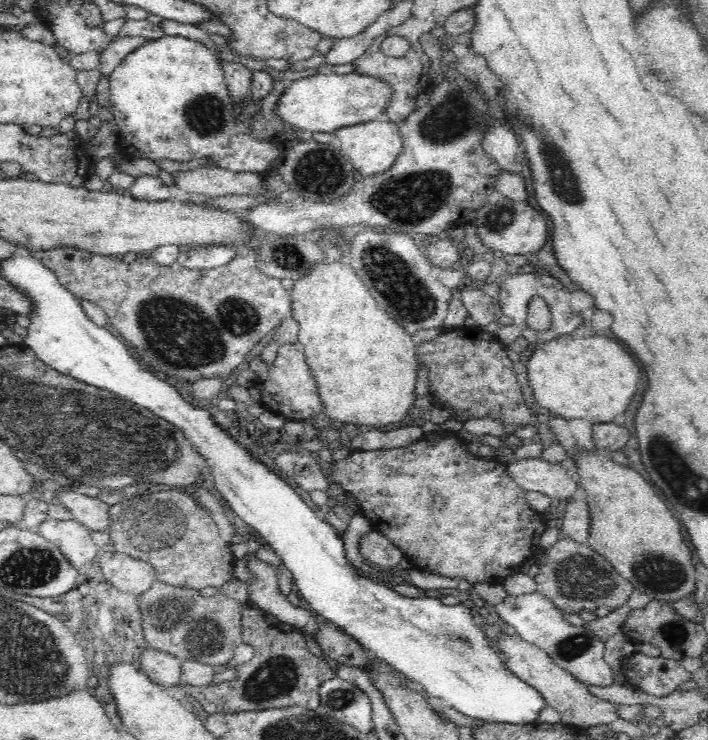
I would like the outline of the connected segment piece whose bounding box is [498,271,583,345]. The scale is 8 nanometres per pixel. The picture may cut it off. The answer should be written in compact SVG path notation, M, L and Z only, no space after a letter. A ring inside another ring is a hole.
M519 271L518 274L512 274L510 278L506 278L506 280L503 281L500 290L500 300L498 300L498 302L500 303L501 310L504 312L507 322L520 327L524 332L523 337L526 338L526 340L540 345L562 334L568 334L572 332L572 330L576 330L576 328L580 328L580 326L583 325L582 316L572 308L572 304L570 304L570 292L564 290L561 280L557 280L556 277L552 277L541 271L531 274L520 273ZM534 296L542 296L542 298L548 302L548 306L550 306L552 324L548 330L535 331L526 323L528 302L530 302L530 298L534 298Z

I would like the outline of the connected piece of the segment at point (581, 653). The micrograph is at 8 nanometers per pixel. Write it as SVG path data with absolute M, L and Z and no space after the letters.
M536 591L520 596L507 594L495 607L500 619L512 625L521 640L544 650L554 663L565 668L578 681L587 686L600 687L608 687L616 683L610 666L603 658L605 642L586 626L575 626L566 622L562 612L556 609L556 605L548 597Z

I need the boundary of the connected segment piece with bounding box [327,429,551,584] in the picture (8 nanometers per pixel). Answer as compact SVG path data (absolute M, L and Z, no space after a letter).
M440 429L430 434L424 434L414 444L394 448L394 450L350 452L341 461L332 460L330 474L327 476L327 480L329 484L333 482L340 484L344 491L355 498L363 516L367 518L372 528L380 531L400 548L414 568L450 578L459 577L471 584L485 583L488 581L496 581L502 584L502 580L508 578L508 576L512 576L512 574L520 572L521 565L536 555L538 546L541 546L544 541L548 540L551 534L547 522L544 521L540 512L535 511L528 505L528 501L526 500L527 490L524 490L524 488L514 482L514 479L507 473L505 466L495 460L472 454L470 450L466 450L465 444L468 443L468 440L460 439L459 436L458 432Z

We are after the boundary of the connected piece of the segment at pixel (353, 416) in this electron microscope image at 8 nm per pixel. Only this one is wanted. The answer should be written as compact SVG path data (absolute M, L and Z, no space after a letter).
M333 260L326 264L316 264L312 268L310 274L306 274L304 278L300 278L294 281L293 288L289 291L289 295L292 299L292 314L299 322L299 334L297 340L304 348L304 355L306 355L306 363L310 367L310 373L318 385L318 395L322 399L323 411L328 418L334 421L340 421L343 423L353 422L360 425L363 429L391 427L398 424L401 420L404 420L408 416L410 410L414 408L414 402L416 402L416 394L414 394L414 388L416 388L417 378L417 359L416 359L416 345L412 339L412 336L408 335L402 326L398 325L394 319L390 318L388 313L382 312L374 297L370 295L366 285L362 283L362 279L357 276L352 266L349 266L347 260Z

